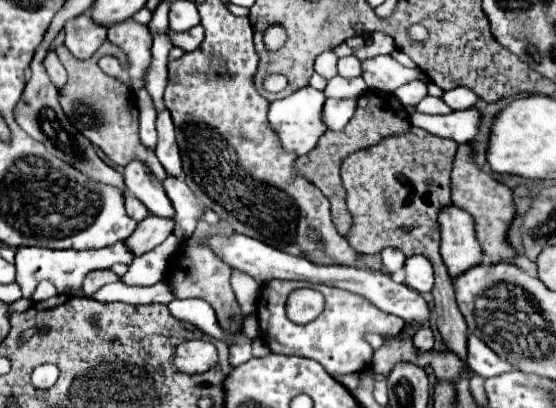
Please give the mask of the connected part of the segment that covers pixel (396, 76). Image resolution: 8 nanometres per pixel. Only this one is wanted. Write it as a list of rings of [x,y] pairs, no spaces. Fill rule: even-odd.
[[[375,56],[361,64],[363,80],[369,88],[381,92],[395,92],[399,86],[409,84],[413,80],[429,82],[429,78],[419,68],[405,68],[395,62],[391,56]]]

